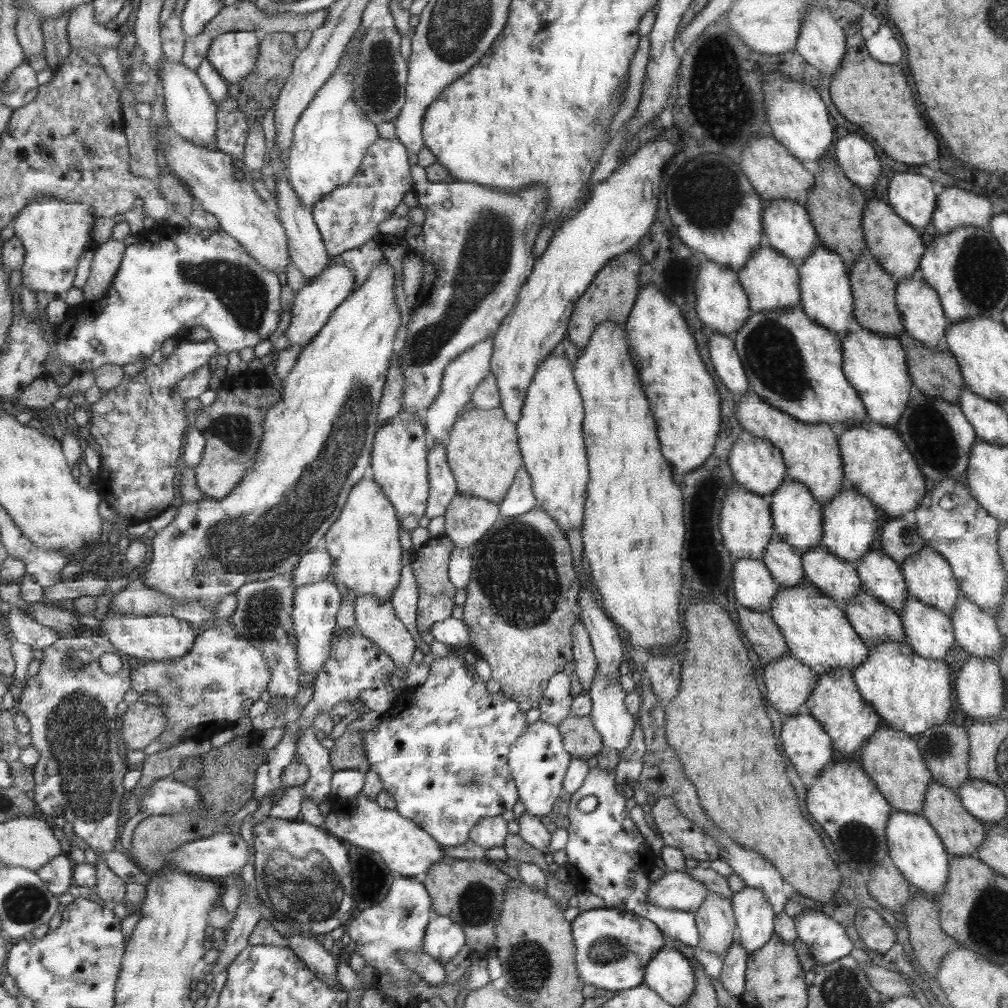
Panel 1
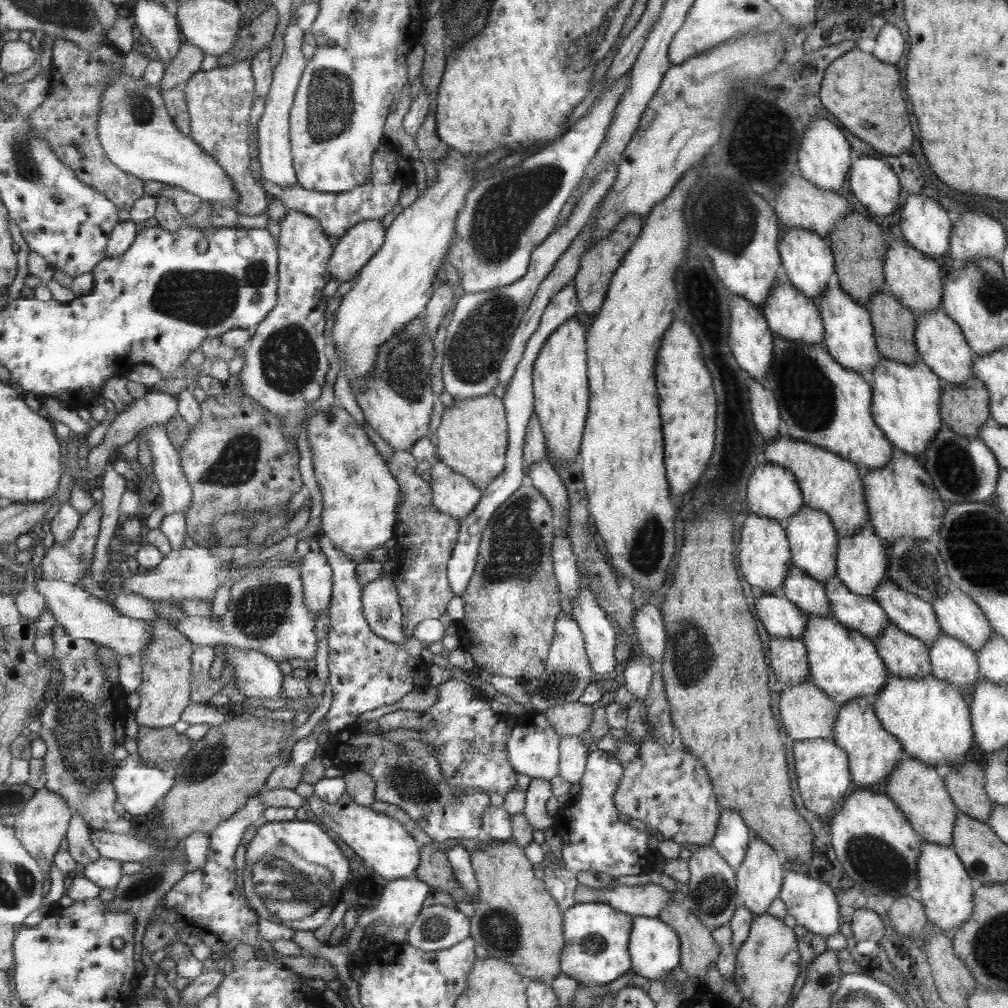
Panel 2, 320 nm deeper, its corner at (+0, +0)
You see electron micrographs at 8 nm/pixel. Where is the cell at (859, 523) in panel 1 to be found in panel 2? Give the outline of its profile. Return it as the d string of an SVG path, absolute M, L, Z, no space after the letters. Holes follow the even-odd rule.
M865 524L859 533L853 537L839 538L836 545L836 578L841 580L853 594L861 596L872 595L887 570L887 558L881 544L880 536L875 534L871 524Z

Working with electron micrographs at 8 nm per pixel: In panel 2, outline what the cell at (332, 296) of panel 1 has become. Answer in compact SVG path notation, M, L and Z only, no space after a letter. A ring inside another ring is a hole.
M381 219L366 220L348 230L339 238L329 270L333 280L349 282L368 265L368 262L382 249L388 228Z

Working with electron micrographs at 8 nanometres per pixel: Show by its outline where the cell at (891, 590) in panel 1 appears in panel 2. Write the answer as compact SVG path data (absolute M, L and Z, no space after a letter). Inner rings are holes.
M889 580L879 584L872 597L884 609L891 625L919 639L925 647L931 647L940 638L942 632L932 603Z

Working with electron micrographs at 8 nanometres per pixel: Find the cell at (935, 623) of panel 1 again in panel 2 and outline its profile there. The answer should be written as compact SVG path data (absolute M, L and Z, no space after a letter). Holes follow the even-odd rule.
M942 632L940 638L928 648L928 657L932 663L931 674L935 678L952 682L959 689L973 686L978 680L975 654L952 635Z

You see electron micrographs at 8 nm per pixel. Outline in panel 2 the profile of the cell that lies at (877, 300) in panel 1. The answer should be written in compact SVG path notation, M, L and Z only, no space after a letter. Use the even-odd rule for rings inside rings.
M886 290L873 294L867 306L882 358L909 365L918 362L920 355L914 343L917 324L909 308Z

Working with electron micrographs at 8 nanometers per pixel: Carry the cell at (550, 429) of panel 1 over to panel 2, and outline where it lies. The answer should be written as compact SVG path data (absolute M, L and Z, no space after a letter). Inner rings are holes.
M573 316L566 318L561 326L547 339L534 366L534 395L536 413L546 434L548 456L556 458L556 464L575 460L580 452L580 440L587 418L587 379L585 376L585 328Z

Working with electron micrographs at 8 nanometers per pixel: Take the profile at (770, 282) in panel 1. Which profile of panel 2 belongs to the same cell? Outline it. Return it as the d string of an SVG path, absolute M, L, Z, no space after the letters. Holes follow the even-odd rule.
M778 279L772 292L769 293L768 300L760 310L763 311L768 329L774 336L803 344L820 344L824 340L824 324L820 318L817 302L806 298L786 279L785 281Z

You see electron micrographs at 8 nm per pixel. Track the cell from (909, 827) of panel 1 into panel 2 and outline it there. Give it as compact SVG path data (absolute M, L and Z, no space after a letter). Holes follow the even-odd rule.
M922 840L916 873L919 878L919 901L935 930L950 934L968 921L975 908L971 875L953 848Z

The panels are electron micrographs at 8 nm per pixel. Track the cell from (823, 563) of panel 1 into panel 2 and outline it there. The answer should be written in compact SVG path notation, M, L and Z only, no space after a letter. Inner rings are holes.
M836 577L823 585L831 603L830 616L837 619L841 626L856 630L869 640L879 639L889 625L889 620L872 595L853 594Z

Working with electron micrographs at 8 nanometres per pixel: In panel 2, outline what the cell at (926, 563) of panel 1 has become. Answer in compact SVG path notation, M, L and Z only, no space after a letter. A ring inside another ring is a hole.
M956 587L932 600L940 631L961 640L971 651L979 651L993 635L991 624L978 604Z

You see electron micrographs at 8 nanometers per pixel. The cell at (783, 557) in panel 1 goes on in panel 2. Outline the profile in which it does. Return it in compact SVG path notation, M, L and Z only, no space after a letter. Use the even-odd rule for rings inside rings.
M797 567L789 570L783 584L785 598L804 614L830 616L831 603L825 594L823 583L805 576Z

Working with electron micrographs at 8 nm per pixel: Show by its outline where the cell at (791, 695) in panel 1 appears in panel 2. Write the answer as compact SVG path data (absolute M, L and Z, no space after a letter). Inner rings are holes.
M809 682L797 686L781 687L779 712L783 718L783 726L791 740L807 740L815 738L831 738L839 706L824 693L820 687Z

